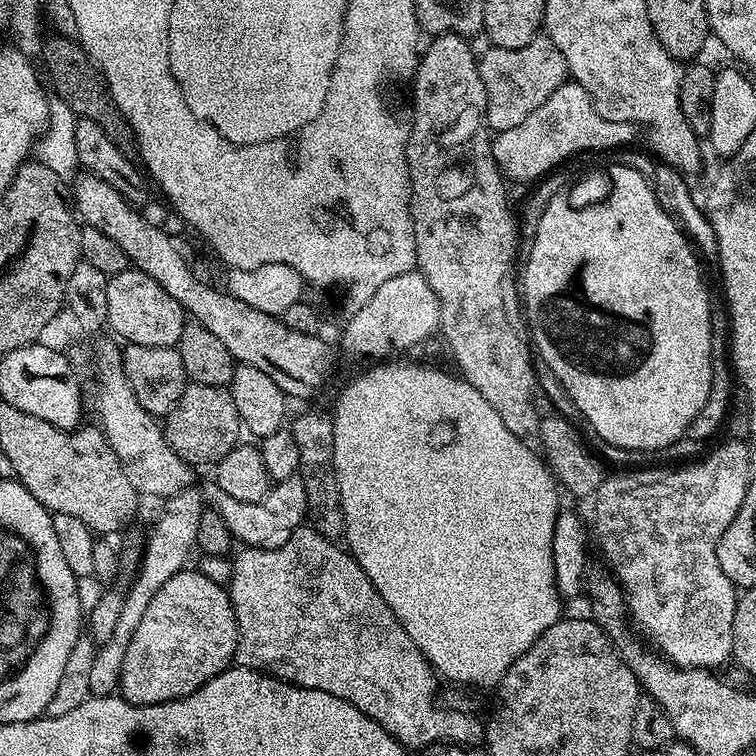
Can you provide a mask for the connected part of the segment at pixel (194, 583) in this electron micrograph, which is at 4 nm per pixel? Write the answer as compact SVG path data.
M199 570L178 572L151 599L146 614L133 631L122 659L119 695L131 704L161 704L194 694L194 690L233 663L237 642L236 615L227 587L212 581Z

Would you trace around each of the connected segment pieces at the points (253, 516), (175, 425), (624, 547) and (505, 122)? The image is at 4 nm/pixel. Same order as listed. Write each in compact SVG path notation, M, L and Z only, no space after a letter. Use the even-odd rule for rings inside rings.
M299 474L285 480L275 481L269 487L268 493L258 502L242 502L241 500L230 498L230 494L226 494L226 490L222 490L214 482L208 482L206 486L203 485L202 491L204 504L211 511L216 512L218 518L222 518L222 522L226 522L233 541L240 543L241 540L241 545L250 548L277 548L278 546L282 546L282 542L286 542L286 538L290 538L290 534L294 534L294 530L305 523L308 515L306 486L302 486L302 478Z
M185 384L182 398L178 398L174 410L168 412L162 427L170 447L190 466L215 466L242 440L240 415L234 406L231 391L218 386Z
M731 438L725 439L725 444L720 444L713 450L709 456L701 458L697 464L688 464L685 468L644 468L641 472L620 472L617 476L609 475L602 482L602 486L597 490L594 497L594 503L596 503L596 532L594 528L594 536L600 539L600 548L604 551L604 556L608 559L607 567L610 569L611 575L616 577L617 584L624 592L624 602L627 611L630 613L630 620L633 625L636 624L645 632L646 635L652 639L651 647L655 649L659 655L663 656L665 660L670 664L675 664L678 668L706 668L709 670L716 670L719 664L729 663L732 660L732 631L734 630L734 614L736 613L736 602L738 599L738 589L735 584L730 582L730 578L726 578L726 574L722 574L722 566L718 566L718 554L716 553L716 547L718 546L718 538L722 538L722 534L726 534L726 526L730 526L730 522L734 522L734 514L738 514L738 510L742 506L742 502L746 498L746 490L749 484L753 483L754 476L752 476L752 456L748 453L749 445L742 440L734 440Z
M537 34L530 42L526 42L526 46L522 46L518 50L491 46L485 47L485 49L484 53L482 51L479 53L478 63L482 74L482 86L486 86L484 119L493 133L505 132L518 126L518 122L522 122L530 114L534 114L534 110L538 110L538 106L542 106L542 102L546 102L546 98L550 98L550 94L554 94L554 90L558 90L558 86L562 86L569 79L566 58L562 58L562 50L558 50L547 35Z

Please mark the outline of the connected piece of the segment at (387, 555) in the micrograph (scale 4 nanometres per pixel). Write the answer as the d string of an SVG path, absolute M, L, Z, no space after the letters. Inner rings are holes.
M392 362L377 363L357 380L350 381L336 400L336 412L331 413L334 426L334 470L342 498L346 548L358 562L358 566L362 566L366 578L374 582L386 606L394 610L394 618L402 622L402 630L410 634L414 646L418 646L420 653L443 679L445 676L456 684L481 684L482 687L491 689L499 685L512 663L526 654L533 642L547 628L554 626L556 620L561 619L562 597L556 590L552 549L554 522L562 511L561 493L547 463L537 453L536 457L525 441L506 430L502 418L498 418L498 410L494 410L494 406L490 406L490 402L486 402L486 398L478 394L473 384L459 375L451 376L440 368L427 368L424 364L388 363Z

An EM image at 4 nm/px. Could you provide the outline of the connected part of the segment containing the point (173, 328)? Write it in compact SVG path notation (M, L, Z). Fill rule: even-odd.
M135 270L108 277L106 314L107 327L113 328L121 336L121 341L138 346L177 347L186 323L186 313L182 305L170 298L170 294L166 294L166 290L162 290L162 286L154 282L154 278Z

